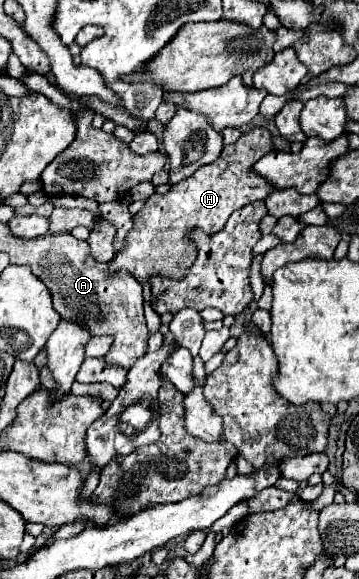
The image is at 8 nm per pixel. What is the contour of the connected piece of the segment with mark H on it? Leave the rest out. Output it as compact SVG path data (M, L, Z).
M255 128L253 132L243 134L235 144L225 146L213 164L201 166L201 170L187 180L173 184L167 194L153 194L133 216L133 230L125 240L125 248L109 262L109 274L127 270L139 284L149 284L153 276L181 280L197 260L197 246L189 236L191 232L203 230L207 236L221 232L235 210L241 210L255 200L265 200L273 190L265 178L249 174L249 166L269 150L273 150L269 132Z

